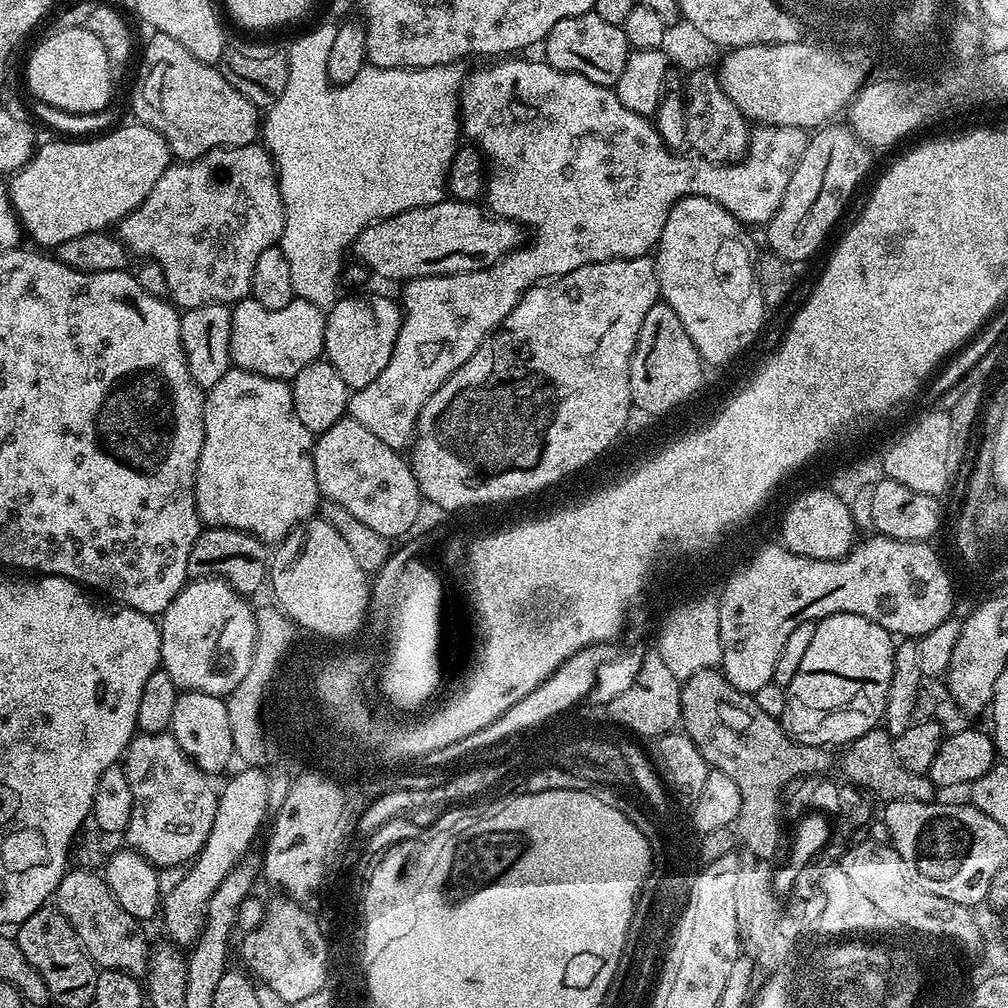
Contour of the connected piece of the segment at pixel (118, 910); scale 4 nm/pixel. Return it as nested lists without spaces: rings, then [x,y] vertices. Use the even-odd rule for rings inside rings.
[[[73,867],[65,871],[58,882],[54,906],[74,926],[74,934],[82,942],[86,954],[97,969],[118,970],[127,976],[143,977],[148,970],[150,943],[144,937],[141,921],[136,920],[119,905],[110,886],[99,871],[91,868]]]

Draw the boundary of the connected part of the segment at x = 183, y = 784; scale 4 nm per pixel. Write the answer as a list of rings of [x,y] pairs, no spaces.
[[[171,731],[140,732],[133,736],[132,741],[128,744],[128,748],[122,757],[122,767],[126,774],[126,778],[130,778],[130,794],[134,794],[134,810],[130,810],[130,822],[128,823],[128,828],[122,834],[123,839],[128,839],[125,840],[127,847],[132,848],[138,854],[145,856],[152,865],[160,870],[180,868],[181,866],[194,861],[201,850],[203,850],[204,843],[207,842],[211,828],[214,826],[218,788],[217,785],[212,785],[213,777],[209,775],[209,773],[202,771],[199,766],[197,766],[197,764],[191,760],[187,754],[185,754],[182,750],[182,746],[178,746],[178,742],[172,736]]]

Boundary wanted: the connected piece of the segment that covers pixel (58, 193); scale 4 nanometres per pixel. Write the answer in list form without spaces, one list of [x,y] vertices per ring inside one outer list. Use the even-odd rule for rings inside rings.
[[[131,123],[125,128],[113,127],[95,138],[56,138],[60,140],[41,148],[39,145],[11,177],[12,209],[27,239],[29,236],[36,243],[33,245],[55,250],[70,238],[111,229],[154,190],[154,182],[162,178],[173,154],[158,130]]]

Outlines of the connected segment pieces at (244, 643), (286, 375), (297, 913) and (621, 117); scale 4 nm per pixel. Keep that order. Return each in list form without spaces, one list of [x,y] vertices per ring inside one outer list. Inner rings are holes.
[[[197,580],[185,584],[159,617],[162,671],[170,674],[177,689],[227,698],[251,668],[256,644],[256,613],[253,606],[225,580]]]
[[[245,298],[232,308],[230,358],[235,367],[266,378],[292,381],[298,370],[306,370],[324,356],[325,309],[294,298],[282,310],[266,310],[257,300]]]
[[[280,894],[276,900],[268,900],[266,911],[262,922],[257,928],[243,937],[240,944],[240,952],[244,955],[244,960],[248,963],[247,971],[259,983],[273,989],[279,997],[284,998],[287,1003],[299,1002],[302,998],[307,998],[309,994],[315,994],[320,988],[320,981],[324,977],[324,957],[326,954],[326,940],[321,921],[312,917],[313,913],[302,904],[296,904],[287,896]]]
[[[500,58],[489,63],[492,64],[489,68],[480,68],[473,76],[471,73],[465,79],[459,95],[460,114],[463,135],[469,136],[472,139],[469,141],[479,148],[486,157],[486,187],[483,189],[482,196],[483,199],[488,199],[487,211],[494,217],[499,217],[501,220],[513,220],[520,226],[529,224],[532,227],[532,244],[525,243],[515,251],[508,253],[494,266],[484,268],[480,272],[459,272],[453,276],[417,276],[415,280],[407,281],[403,285],[402,319],[398,338],[394,342],[394,354],[390,354],[390,362],[386,362],[386,370],[382,370],[382,374],[378,374],[378,378],[374,378],[374,382],[370,382],[370,386],[355,389],[349,395],[347,411],[351,420],[360,423],[361,426],[366,426],[366,430],[370,430],[370,434],[375,434],[380,441],[386,442],[386,446],[397,450],[407,449],[413,443],[416,434],[416,419],[420,416],[422,406],[428,401],[430,394],[434,394],[434,390],[438,390],[438,386],[442,386],[442,382],[446,382],[446,378],[453,376],[458,370],[458,366],[462,366],[468,361],[470,354],[474,354],[474,350],[478,350],[478,346],[482,346],[484,339],[496,331],[496,327],[503,322],[506,314],[510,314],[510,310],[514,310],[514,306],[518,306],[518,302],[529,288],[557,276],[570,274],[570,270],[578,270],[587,264],[606,262],[607,260],[633,260],[635,256],[648,256],[660,241],[662,226],[666,226],[666,218],[670,214],[670,210],[684,196],[705,196],[718,202],[718,206],[725,208],[735,220],[740,221],[741,225],[760,224],[760,226],[767,226],[774,218],[778,206],[782,206],[782,194],[786,194],[786,186],[790,186],[790,178],[794,174],[810,139],[809,133],[802,128],[760,124],[751,129],[748,154],[737,163],[715,164],[704,159],[703,156],[695,154],[675,156],[674,153],[668,152],[663,138],[656,133],[656,128],[652,125],[653,121],[649,117],[634,114],[634,110],[626,110],[626,106],[622,106],[622,102],[612,88],[590,82],[590,78],[582,78],[582,74],[558,70],[540,58],[537,60],[516,59],[520,58]]]

